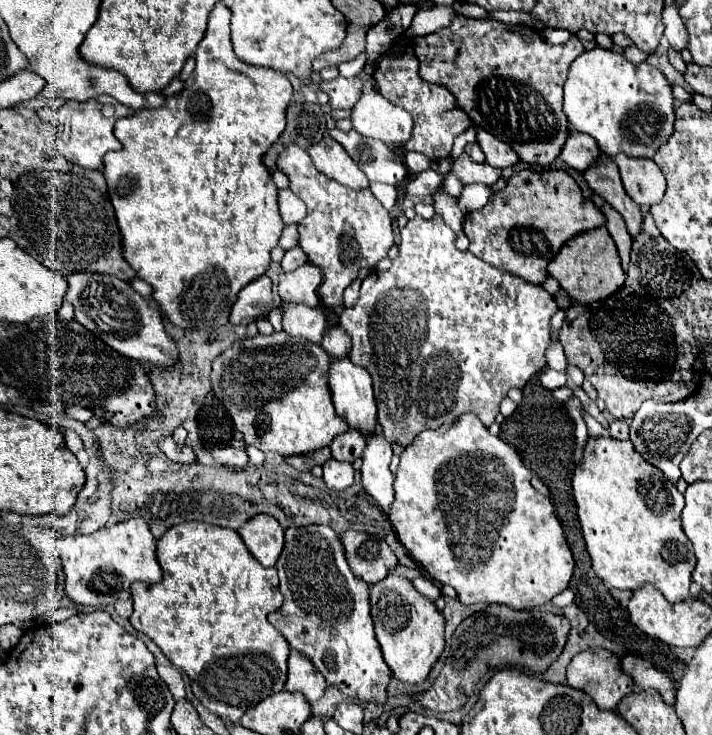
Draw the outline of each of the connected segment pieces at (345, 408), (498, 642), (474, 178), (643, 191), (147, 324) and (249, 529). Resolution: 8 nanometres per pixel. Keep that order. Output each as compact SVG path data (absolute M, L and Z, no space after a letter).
M348 357L330 359L328 387L330 387L330 393L332 393L332 403L336 407L336 413L350 427L360 427L360 431L364 435L376 431L378 417L376 417L376 401L374 401L374 393L372 393L372 377L370 377L370 373L364 367L354 365Z
M488 605L464 619L452 635L450 653L434 685L422 693L414 693L414 703L430 711L458 711L472 695L482 675L496 665L520 663L534 673L544 673L562 653L570 633L570 621L552 611L514 611L504 605Z
M460 155L454 161L452 169L464 185L470 185L470 183L494 185L502 177L500 169L494 169L488 163L472 163L472 159L468 159L468 155Z
M624 153L614 157L626 193L640 205L650 207L660 203L666 191L666 179L652 159L628 157Z
M72 273L68 275L66 301L74 305L76 321L100 337L120 355L138 363L152 363L156 367L172 367L178 361L178 347L162 325L162 311L152 307L126 281L114 275L100 273Z
M256 515L256 519L244 523L238 533L248 551L264 567L276 565L276 559L280 557L280 551L284 547L284 529L276 519L272 519L270 515Z

